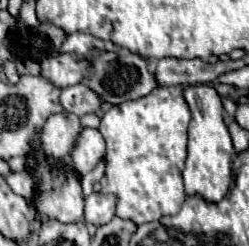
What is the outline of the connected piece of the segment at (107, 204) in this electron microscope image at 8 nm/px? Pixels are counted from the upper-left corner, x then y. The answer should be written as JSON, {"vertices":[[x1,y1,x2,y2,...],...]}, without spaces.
{"vertices":[[91,194,85,198,85,222,91,226,103,226,115,216,115,200,105,194]]}

